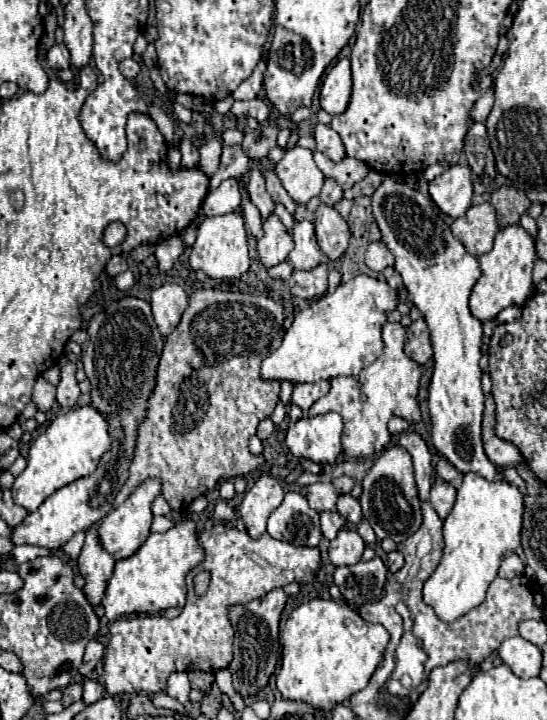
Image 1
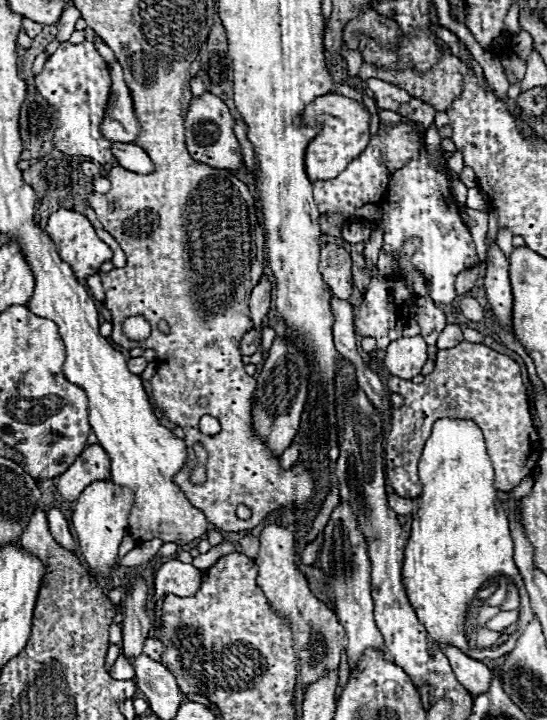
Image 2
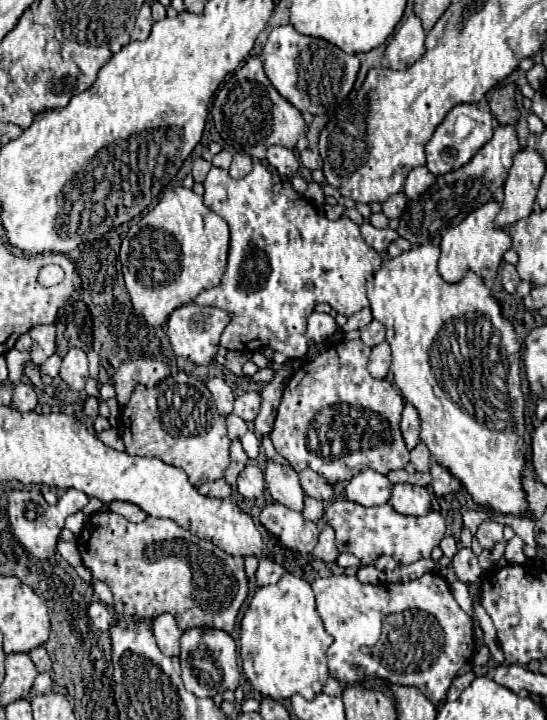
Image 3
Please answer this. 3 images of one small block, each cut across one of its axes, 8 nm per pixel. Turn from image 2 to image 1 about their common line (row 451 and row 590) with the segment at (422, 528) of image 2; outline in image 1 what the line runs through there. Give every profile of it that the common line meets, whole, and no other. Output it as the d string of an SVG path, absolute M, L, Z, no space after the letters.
M468 472L462 478L462 486L456 492L456 504L448 518L444 520L444 556L436 572L424 584L424 602L434 608L436 616L444 622L452 622L464 616L468 610L476 608L484 602L486 590L490 582L498 574L500 560L506 554L512 554L520 546L520 530L522 530L522 514L524 514L524 492L510 482L488 482L484 476L476 472Z

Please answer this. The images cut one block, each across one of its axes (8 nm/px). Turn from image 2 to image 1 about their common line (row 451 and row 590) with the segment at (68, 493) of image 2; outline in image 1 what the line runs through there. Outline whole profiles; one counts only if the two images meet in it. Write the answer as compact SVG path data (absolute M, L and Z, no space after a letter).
M94 524L86 530L86 542L84 542L82 554L78 556L78 572L88 582L84 586L84 592L92 606L100 604L104 596L104 588L108 584L108 576L112 576L112 568L116 564L114 556L108 554L100 542L98 526L100 524Z

